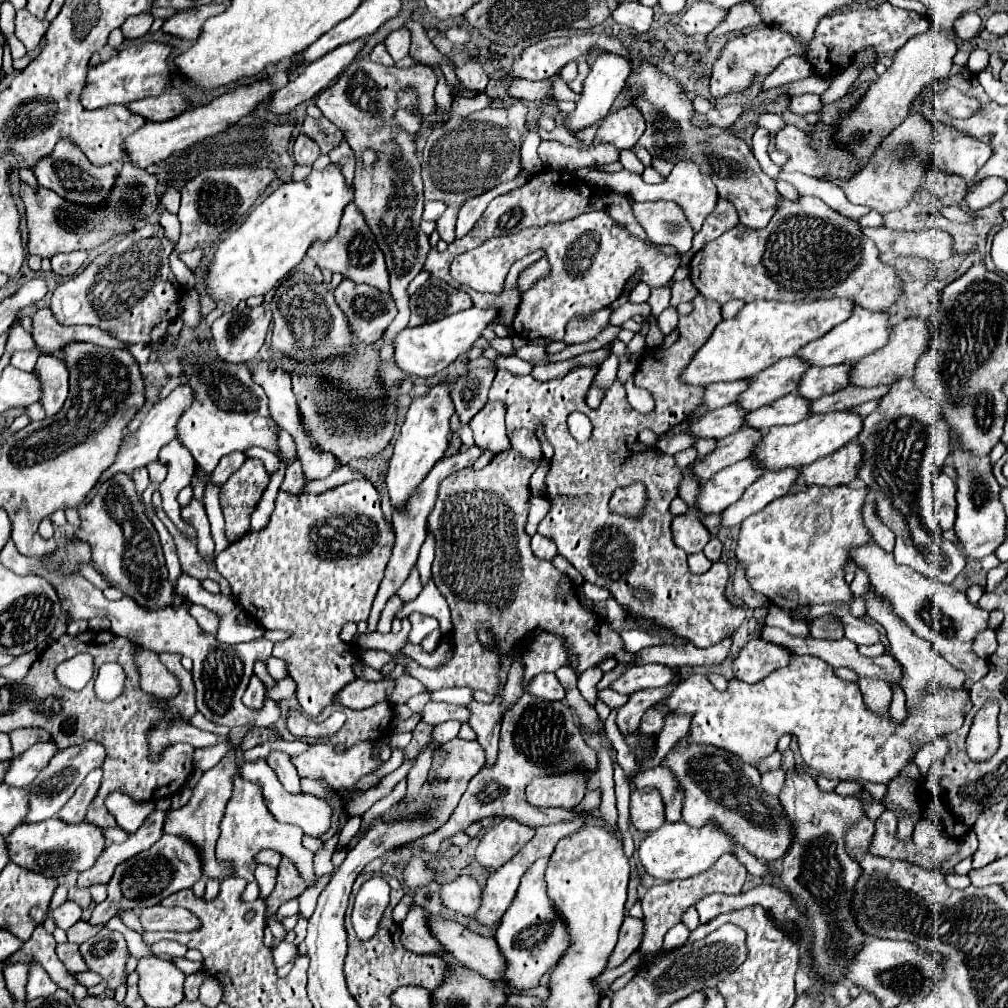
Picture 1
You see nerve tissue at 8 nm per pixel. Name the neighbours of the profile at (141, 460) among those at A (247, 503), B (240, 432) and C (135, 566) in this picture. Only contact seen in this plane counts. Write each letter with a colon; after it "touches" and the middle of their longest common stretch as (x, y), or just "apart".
A: apart
B: touches (185, 409)
C: touches (114, 476)

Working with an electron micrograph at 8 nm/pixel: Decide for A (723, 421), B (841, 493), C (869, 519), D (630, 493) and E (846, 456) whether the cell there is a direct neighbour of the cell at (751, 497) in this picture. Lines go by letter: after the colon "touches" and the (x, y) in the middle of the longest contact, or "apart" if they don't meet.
A: apart
B: touches (765, 507)
C: apart
D: apart
E: touches (795, 479)

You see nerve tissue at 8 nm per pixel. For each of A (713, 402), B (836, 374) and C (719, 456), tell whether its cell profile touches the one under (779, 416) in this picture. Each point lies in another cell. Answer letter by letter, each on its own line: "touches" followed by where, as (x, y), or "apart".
A: apart
B: touches (802, 397)
C: touches (754, 428)

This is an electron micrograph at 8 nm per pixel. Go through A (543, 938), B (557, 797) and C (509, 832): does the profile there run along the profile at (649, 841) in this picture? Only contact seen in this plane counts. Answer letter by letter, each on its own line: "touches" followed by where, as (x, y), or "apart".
A: apart
B: apart
C: apart

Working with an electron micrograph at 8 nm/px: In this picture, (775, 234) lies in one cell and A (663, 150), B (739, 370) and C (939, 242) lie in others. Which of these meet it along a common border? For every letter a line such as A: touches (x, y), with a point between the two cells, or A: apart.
A: touches (769, 221)
B: touches (802, 300)
C: touches (865, 235)

